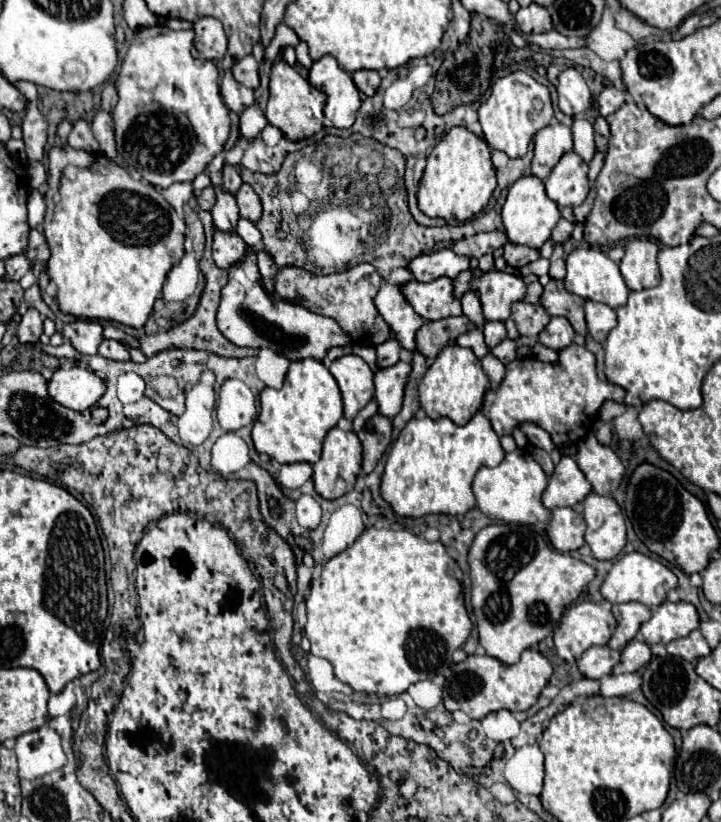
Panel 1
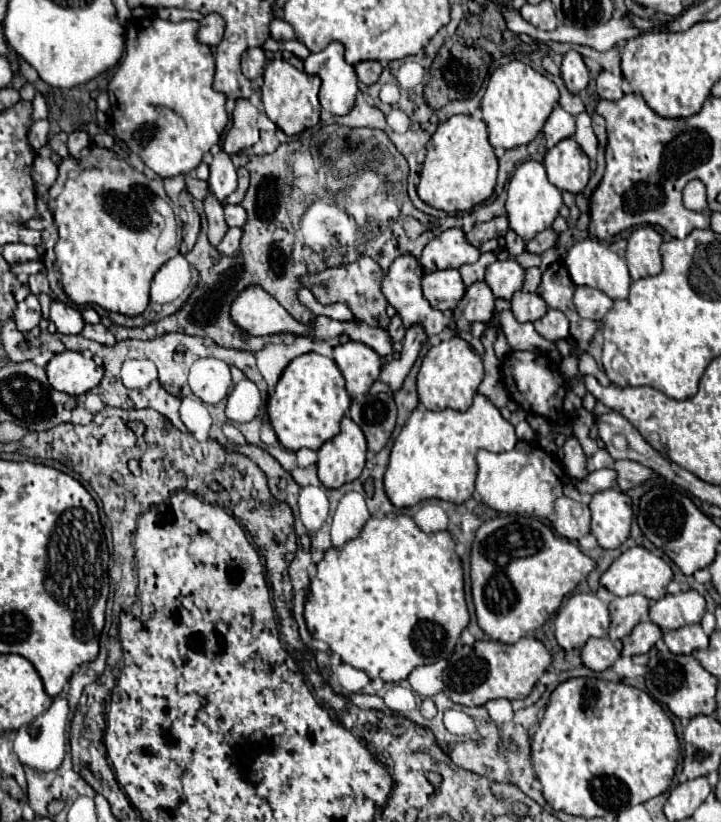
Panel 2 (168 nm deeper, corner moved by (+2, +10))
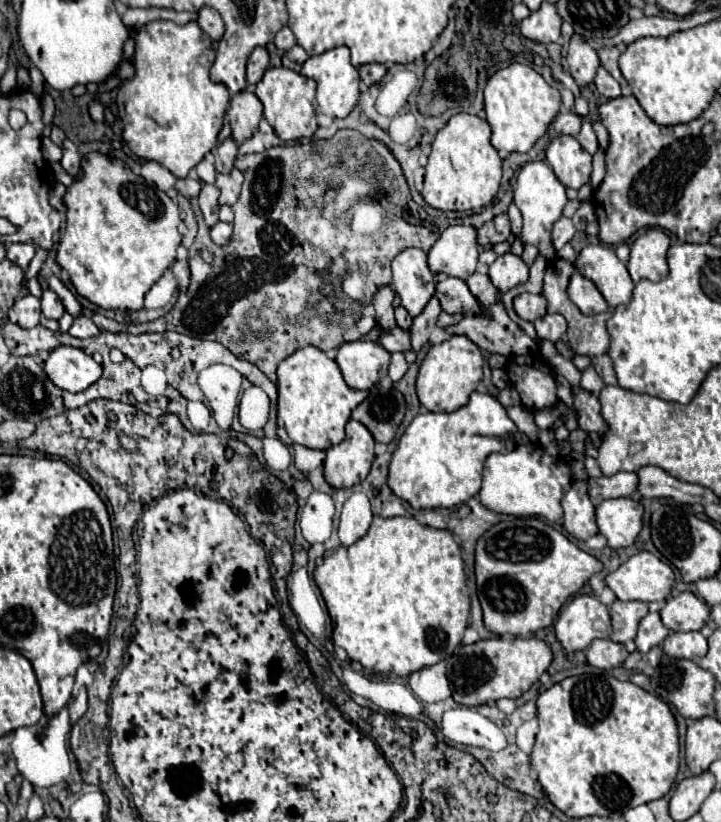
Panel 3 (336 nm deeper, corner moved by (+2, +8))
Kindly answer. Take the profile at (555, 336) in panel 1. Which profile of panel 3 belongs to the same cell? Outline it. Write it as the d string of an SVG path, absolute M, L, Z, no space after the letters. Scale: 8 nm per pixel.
M545 314L543 318L535 320L535 330L537 330L539 338L557 342L557 340L561 340L565 336L567 322L565 322L565 318L561 314Z

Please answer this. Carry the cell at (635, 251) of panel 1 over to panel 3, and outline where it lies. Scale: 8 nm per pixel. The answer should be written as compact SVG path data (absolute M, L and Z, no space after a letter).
M649 228L645 234L641 234L633 246L631 246L631 256L627 262L627 270L633 278L633 282L639 280L663 280L669 272L665 252L669 248L671 240L665 232Z

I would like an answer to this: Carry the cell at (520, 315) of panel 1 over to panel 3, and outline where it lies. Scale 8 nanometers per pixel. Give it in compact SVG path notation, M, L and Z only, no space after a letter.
M519 294L515 298L515 312L523 320L537 320L547 312L547 300L541 294Z

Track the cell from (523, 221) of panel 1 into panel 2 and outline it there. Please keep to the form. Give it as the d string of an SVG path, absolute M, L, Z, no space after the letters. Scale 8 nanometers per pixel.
M527 160L523 162L515 174L509 180L509 188L507 188L507 216L509 216L509 226L511 230L515 230L525 242L529 242L531 238L535 238L541 230L549 228L553 224L553 220L559 214L559 208L563 206L563 198L561 198L561 190L557 190L557 186L553 186L547 180L545 174L545 166L541 162L535 160Z

